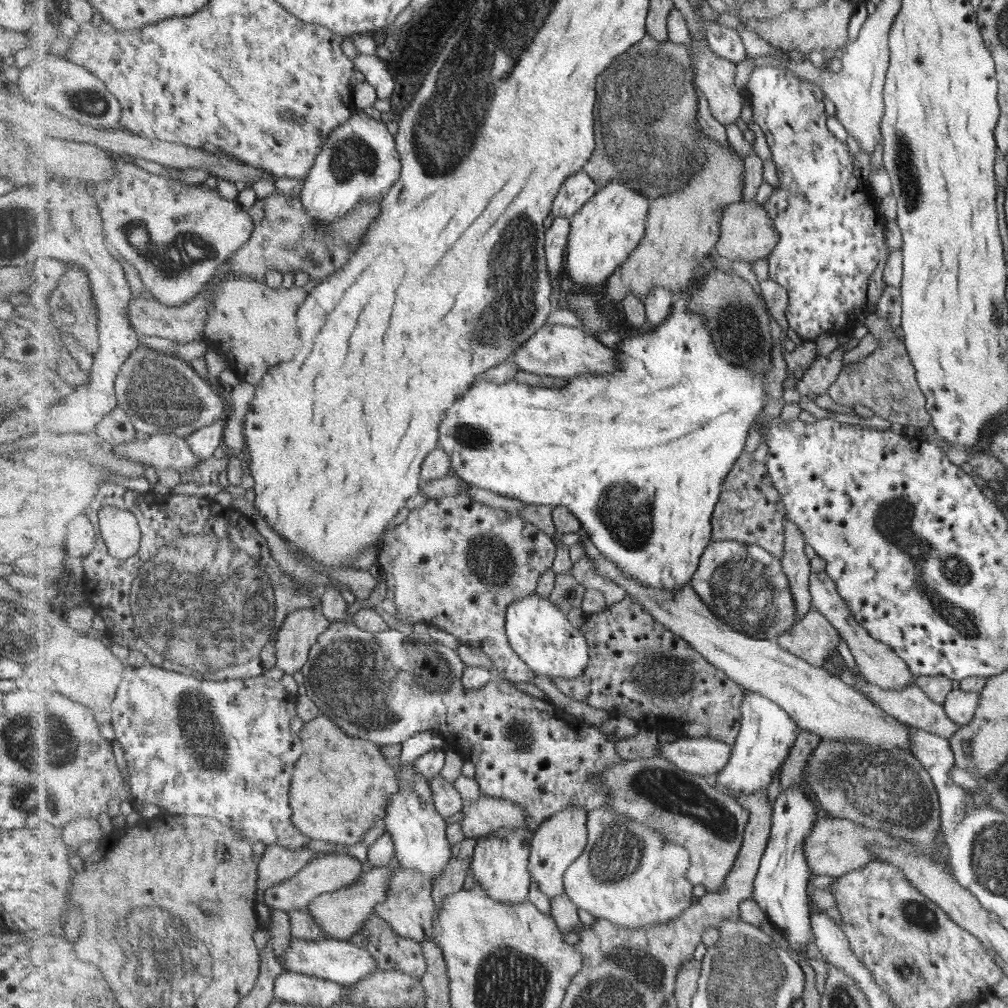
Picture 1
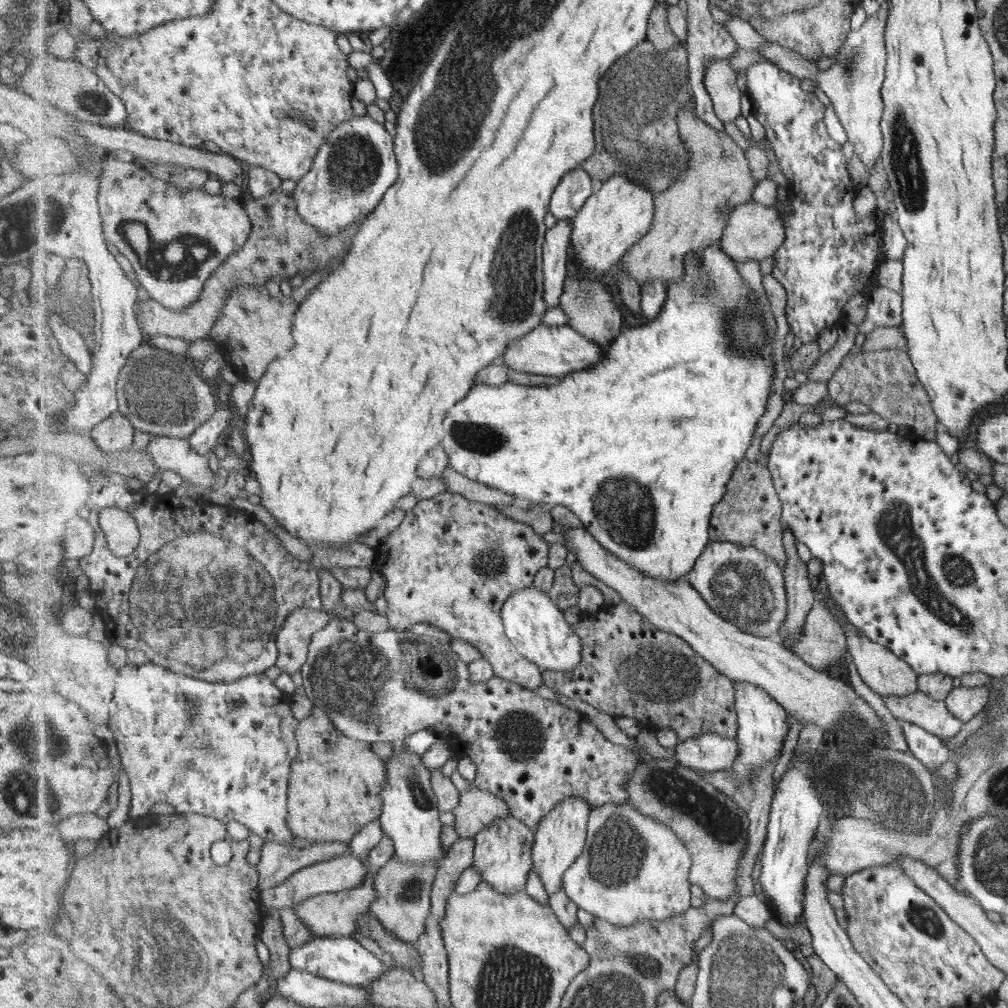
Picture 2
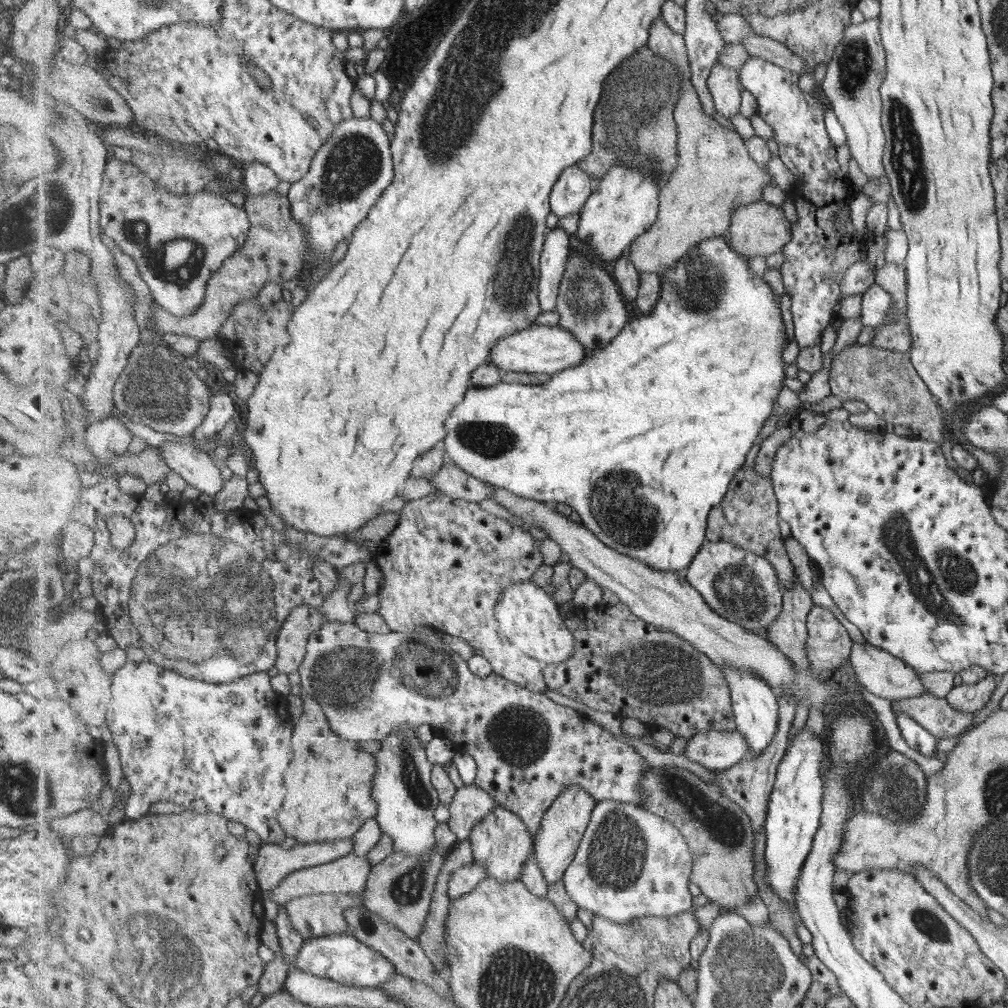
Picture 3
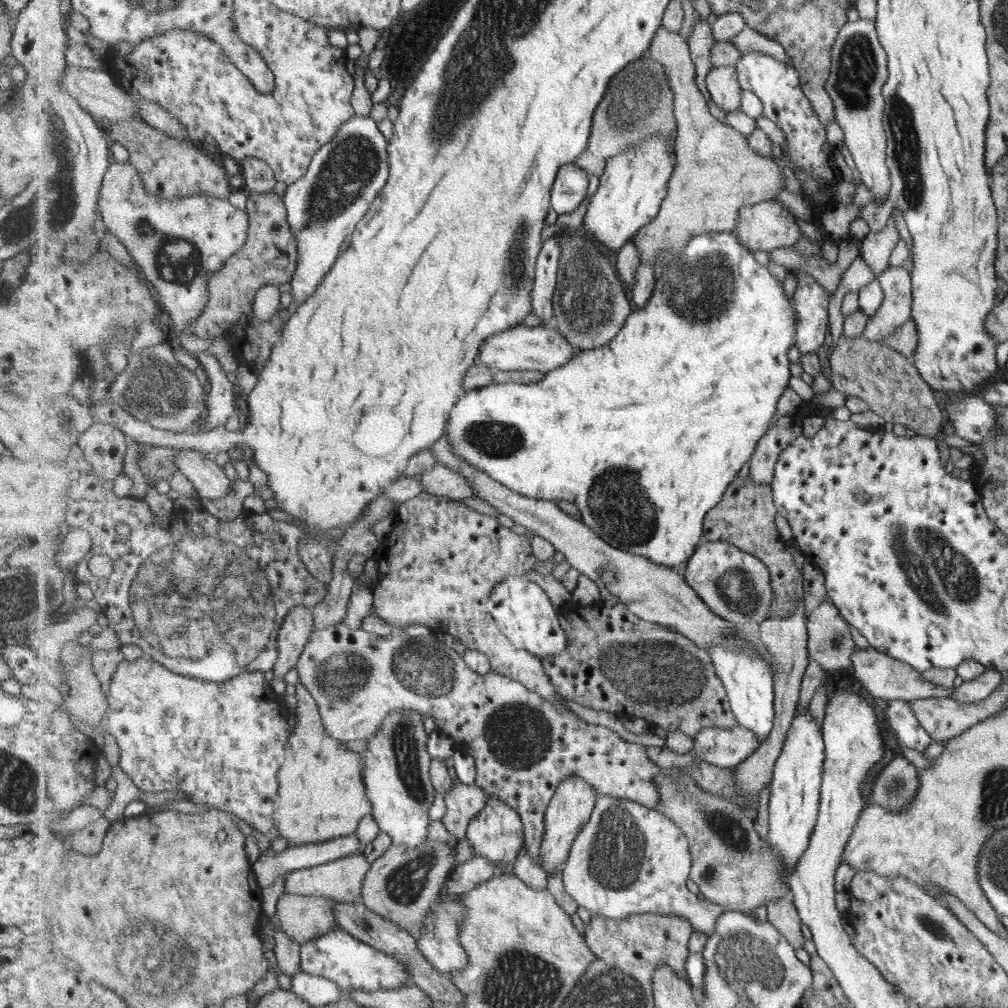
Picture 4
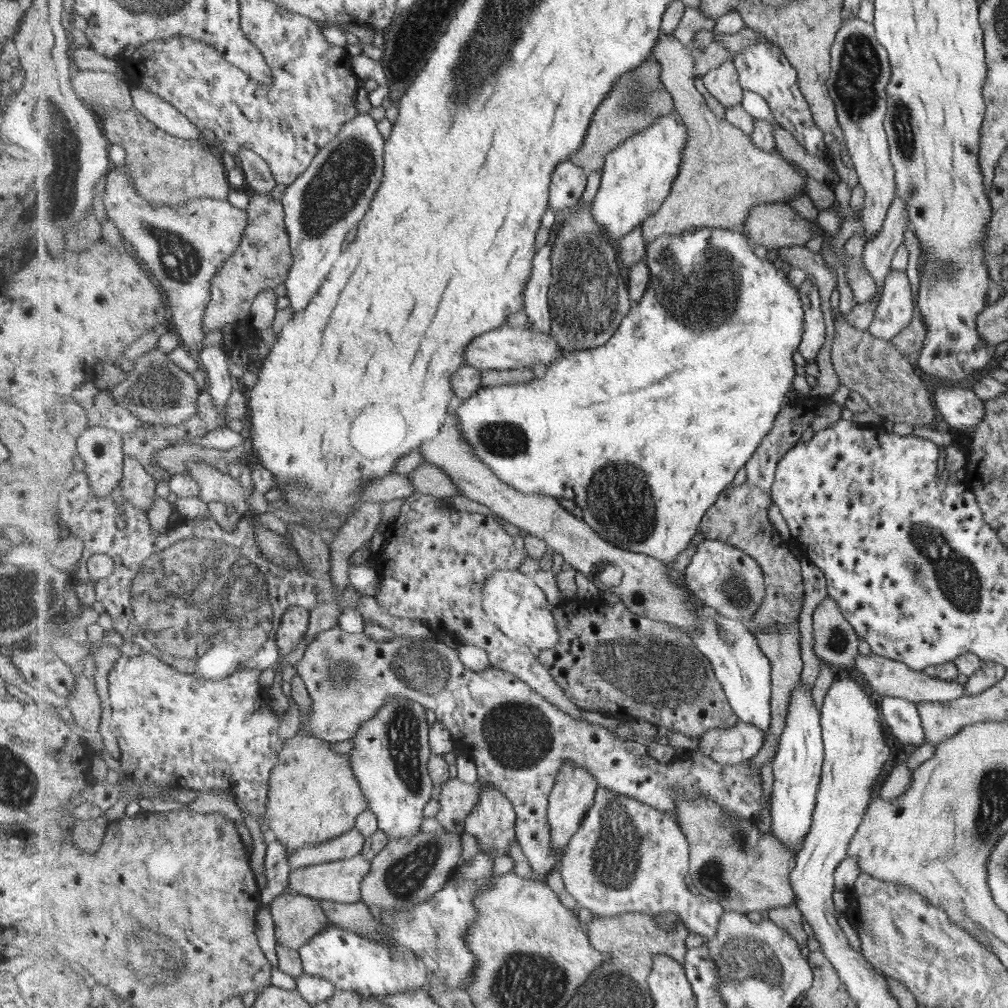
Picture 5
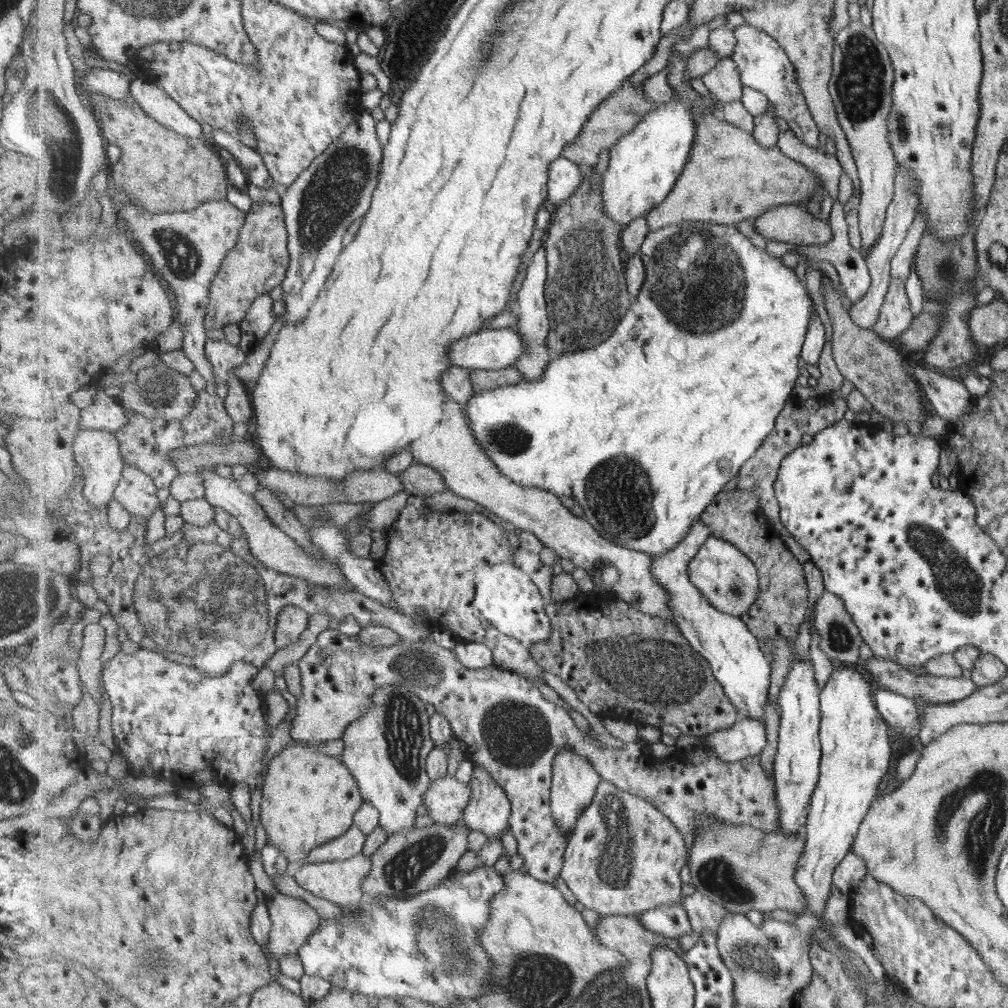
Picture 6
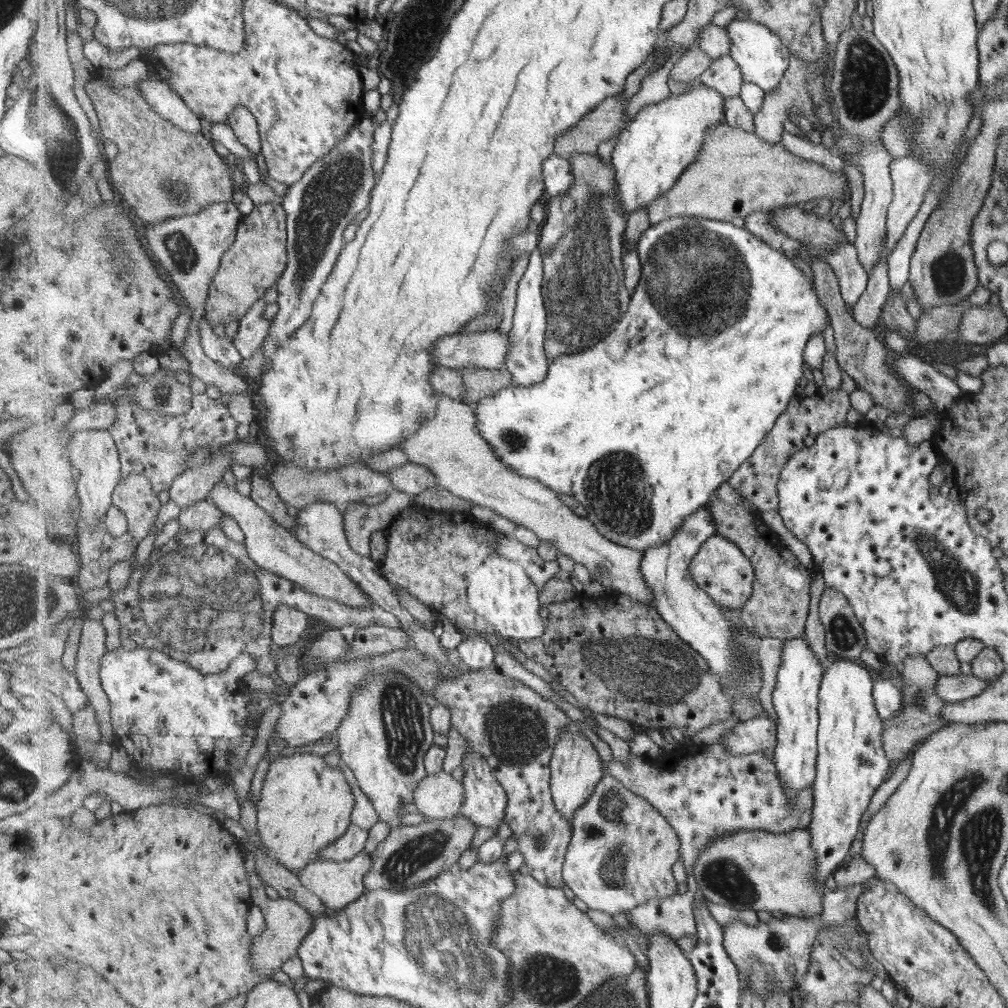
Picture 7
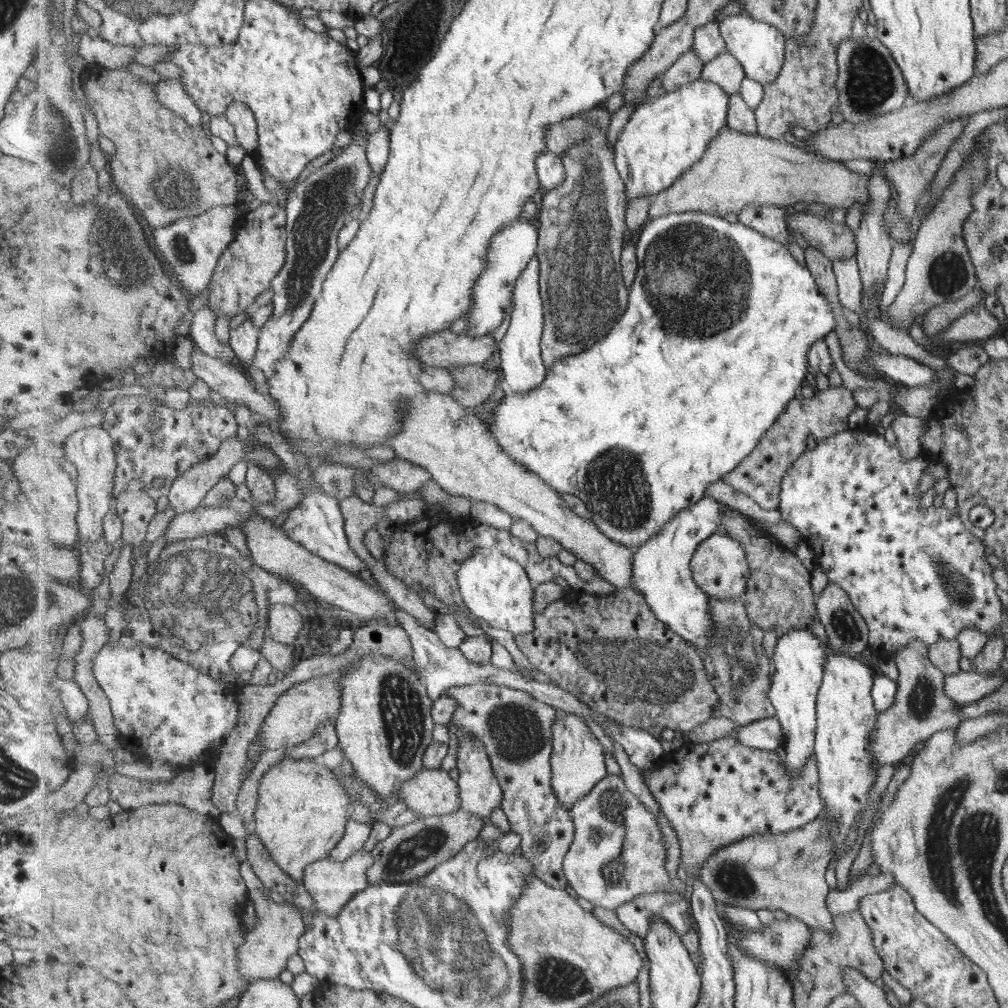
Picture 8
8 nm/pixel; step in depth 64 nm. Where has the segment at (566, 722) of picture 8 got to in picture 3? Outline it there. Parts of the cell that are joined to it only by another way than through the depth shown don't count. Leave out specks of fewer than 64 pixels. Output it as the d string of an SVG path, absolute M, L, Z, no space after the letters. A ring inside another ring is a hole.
M568 786L563 794L545 813L540 832L534 840L534 852L541 871L545 873L548 885L562 881L565 872L577 856L581 841L592 821L593 809L597 806L596 798L582 786Z

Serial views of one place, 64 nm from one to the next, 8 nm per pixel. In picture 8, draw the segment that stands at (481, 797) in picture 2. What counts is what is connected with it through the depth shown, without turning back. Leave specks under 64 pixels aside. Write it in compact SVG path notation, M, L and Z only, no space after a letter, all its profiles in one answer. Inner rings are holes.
M424 768L417 777L404 782L398 791L400 802L404 802L419 817L451 814L461 808L462 804L458 782L441 768Z

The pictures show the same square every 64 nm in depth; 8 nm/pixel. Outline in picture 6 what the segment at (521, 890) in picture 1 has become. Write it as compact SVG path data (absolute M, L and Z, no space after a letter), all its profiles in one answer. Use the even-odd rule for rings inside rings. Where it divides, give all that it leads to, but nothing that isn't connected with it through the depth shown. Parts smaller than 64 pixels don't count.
M474 763L473 796L465 809L463 822L471 832L482 832L488 841L501 840L510 830L512 802L505 789L485 770Z

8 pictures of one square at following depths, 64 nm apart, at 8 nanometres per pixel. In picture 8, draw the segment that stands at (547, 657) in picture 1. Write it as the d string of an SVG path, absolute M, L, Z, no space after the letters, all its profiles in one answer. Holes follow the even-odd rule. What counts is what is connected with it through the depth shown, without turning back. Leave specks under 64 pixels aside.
M493 546L476 547L458 572L461 594L468 609L479 618L491 622L491 626L503 628L517 636L529 634L536 629L534 596L536 587L528 571L520 562L505 555Z

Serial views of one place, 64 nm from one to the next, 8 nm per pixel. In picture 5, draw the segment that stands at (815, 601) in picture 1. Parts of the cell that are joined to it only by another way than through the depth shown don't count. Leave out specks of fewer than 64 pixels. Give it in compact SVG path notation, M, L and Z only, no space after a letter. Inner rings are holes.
M873 652L868 655L860 654L857 656L856 669L867 681L873 693L879 694L880 696L904 698L916 704L919 701L952 701L954 698L959 698L964 695L964 685L959 685L953 680L947 682L945 680L931 678L921 671L910 670L902 662L882 657Z

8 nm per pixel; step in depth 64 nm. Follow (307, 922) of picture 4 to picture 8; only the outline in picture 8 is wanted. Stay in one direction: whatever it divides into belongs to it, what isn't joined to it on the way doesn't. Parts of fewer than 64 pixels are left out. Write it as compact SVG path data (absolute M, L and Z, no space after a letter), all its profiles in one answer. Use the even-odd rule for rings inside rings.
M249 860L241 862L241 875L248 884L248 893L255 900L257 923L245 934L245 943L239 947L240 971L251 980L277 979L288 966L289 959L299 953L301 938L306 934L306 923L297 908L277 904L267 898L265 884L256 876Z

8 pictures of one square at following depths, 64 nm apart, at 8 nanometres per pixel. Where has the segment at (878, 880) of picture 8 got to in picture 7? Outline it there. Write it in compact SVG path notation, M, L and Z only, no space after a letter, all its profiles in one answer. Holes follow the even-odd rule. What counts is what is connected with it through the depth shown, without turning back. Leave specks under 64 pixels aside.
M869 881L865 883L859 883L855 886L847 887L847 888L839 888L837 891L828 891L824 898L824 916L821 918L801 918L801 917L795 917L795 916L783 916L783 917L773 917L769 922L767 923L760 923L759 926L753 926L752 924L741 922L731 922L731 924L726 924L724 926L725 931L725 940L723 940L723 945L725 945L725 951L727 951L727 955L729 955L729 958L733 961L733 964L737 967L740 980L742 981L742 988L743 988L743 982L746 982L748 978L752 980L752 988L758 992L758 994L762 994L762 996L766 996L770 990L776 990L776 992L780 992L780 990L792 990L798 982L809 972L810 962L811 962L811 948L813 948L813 942L815 942L815 938L817 938L817 934L821 932L823 929L830 928L833 924L843 924L843 922L847 920L852 920L858 911L858 902L860 898L863 896L863 892L867 890L867 884L869 884Z

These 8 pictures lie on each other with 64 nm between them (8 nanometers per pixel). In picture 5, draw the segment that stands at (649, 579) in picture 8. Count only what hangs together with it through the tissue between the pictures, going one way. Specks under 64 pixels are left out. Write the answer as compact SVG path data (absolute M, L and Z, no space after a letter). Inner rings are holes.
M699 530L697 537L692 540L692 544L673 562L667 562L670 568L668 573L678 582L678 585L685 587L690 592L690 601L694 604L694 609L698 612L700 626L696 632L692 632L691 638L697 645L698 650L711 662L716 677L724 686L724 691L728 695L732 709L743 722L759 726L761 730L769 731L772 725L772 662L768 655L760 647L760 642L756 635L747 630L744 622L727 618L719 614L713 607L707 606L692 592L692 588L686 584L685 572L692 561L693 555L697 552L697 547L705 541L703 531Z

